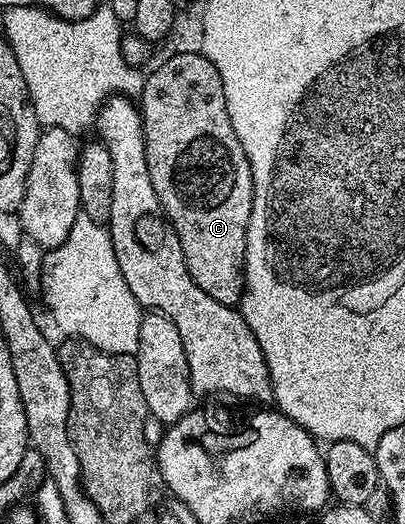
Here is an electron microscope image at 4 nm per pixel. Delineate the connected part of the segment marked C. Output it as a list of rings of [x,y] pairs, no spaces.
[[[202,51],[179,52],[146,73],[143,91],[137,100],[139,113],[143,116],[145,138],[145,162],[149,166],[149,178],[153,178],[153,190],[157,190],[159,206],[163,215],[173,226],[185,254],[185,266],[209,294],[222,304],[238,305],[243,299],[243,264],[247,245],[249,214],[253,210],[253,174],[241,150],[241,142],[229,122],[229,110],[225,102],[225,86],[217,66],[205,58]]]

